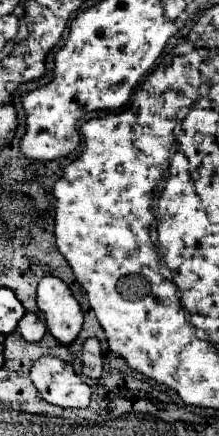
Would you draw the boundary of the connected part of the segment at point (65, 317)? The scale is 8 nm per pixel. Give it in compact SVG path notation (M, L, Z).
M45 276L37 288L37 306L45 316L49 332L61 344L67 346L77 338L83 324L83 310L63 280Z

